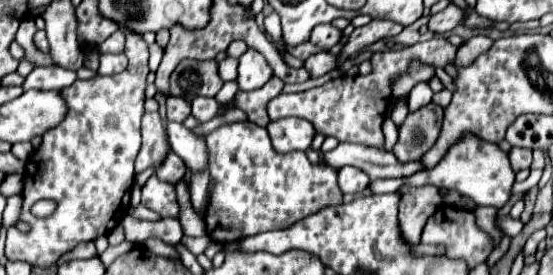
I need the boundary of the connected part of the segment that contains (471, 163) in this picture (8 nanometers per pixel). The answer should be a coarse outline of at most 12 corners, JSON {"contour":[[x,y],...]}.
{"contour":[[466,136],[432,170],[376,180],[374,194],[400,184],[460,190],[500,210],[514,172],[496,144]]}

